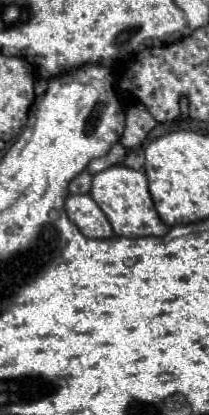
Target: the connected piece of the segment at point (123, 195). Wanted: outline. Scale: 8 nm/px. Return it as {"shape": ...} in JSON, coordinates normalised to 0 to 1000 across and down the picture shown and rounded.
{"shape":[[[531,400],[531,405],[455,419],[445,448],[435,448],[435,477],[512,516],[512,525],[541,545],[541,559],[560,569],[694,573],[694,569],[789,569],[809,559],[809,549],[770,535],[770,525],[732,496],[703,424],[684,410],[636,410],[636,405],[598,405],[598,400]]]}

